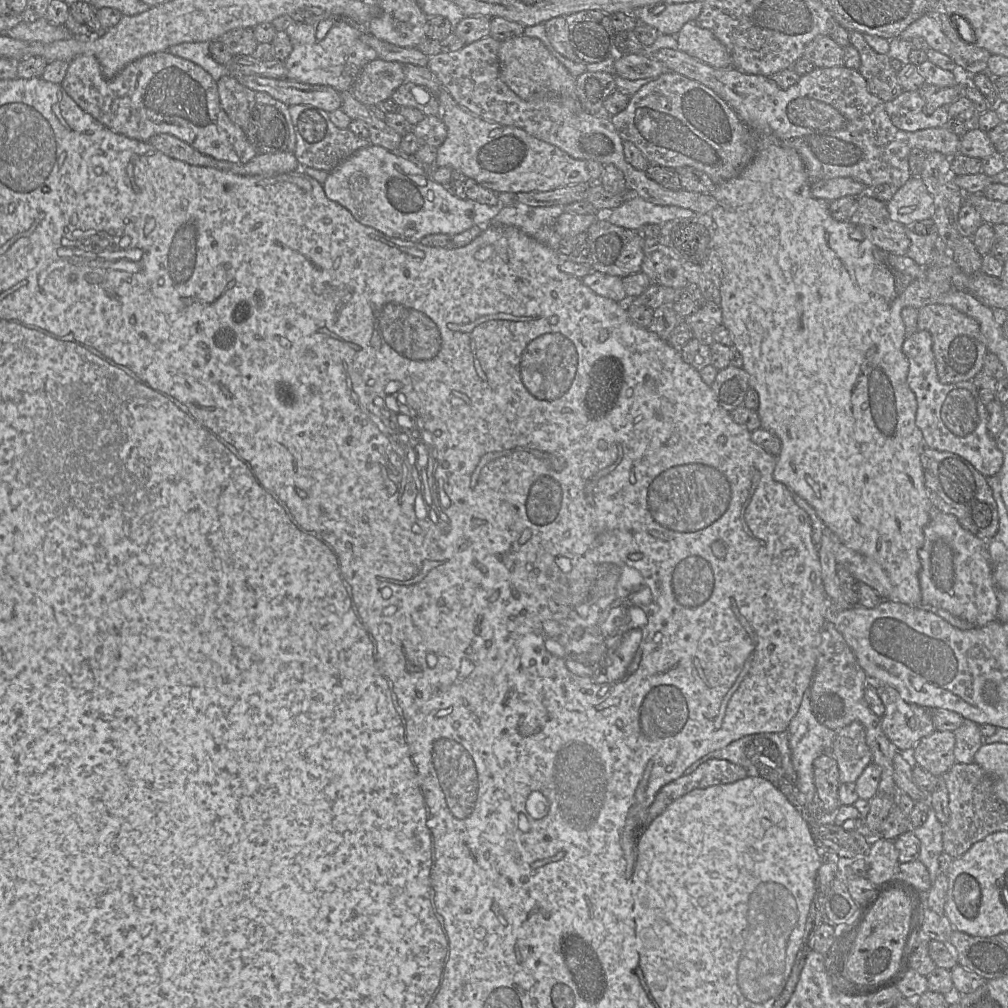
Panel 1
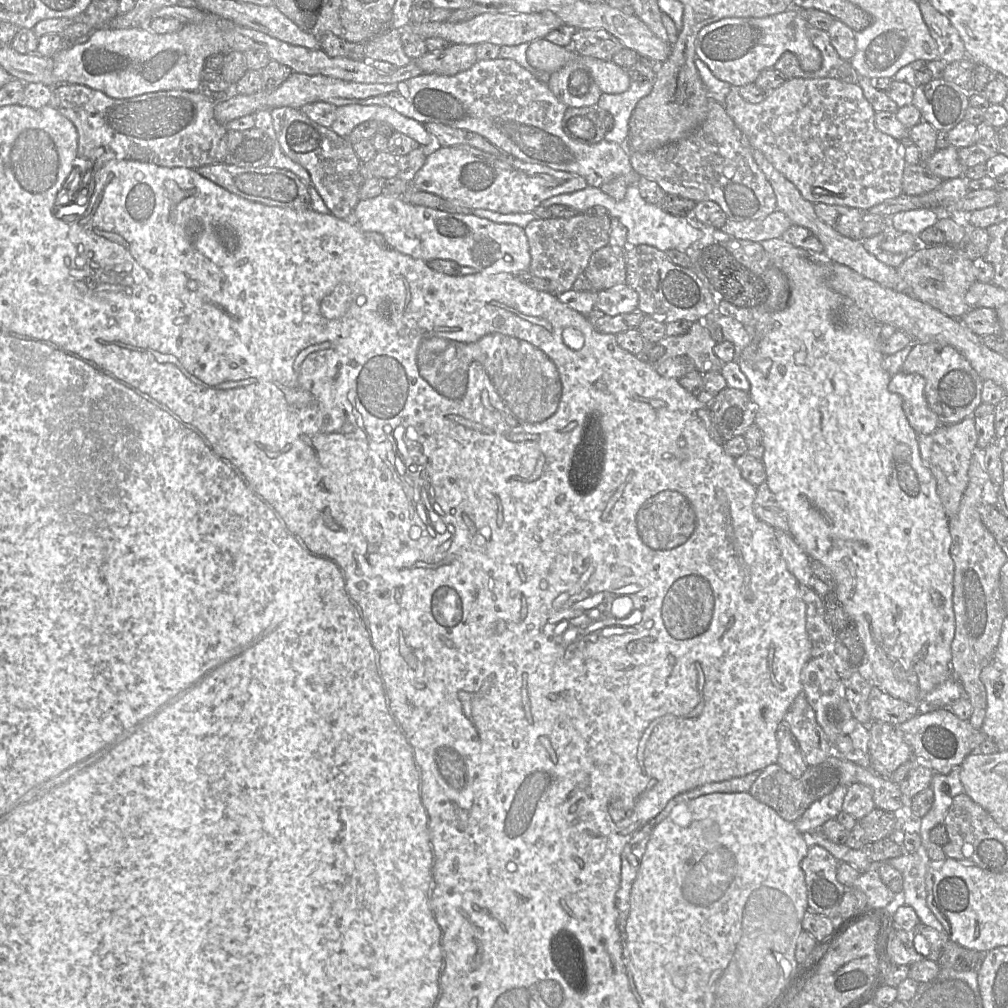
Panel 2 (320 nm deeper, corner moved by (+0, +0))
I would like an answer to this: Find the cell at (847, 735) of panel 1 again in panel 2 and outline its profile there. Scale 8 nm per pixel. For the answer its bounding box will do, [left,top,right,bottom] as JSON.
[794,786,848,836]

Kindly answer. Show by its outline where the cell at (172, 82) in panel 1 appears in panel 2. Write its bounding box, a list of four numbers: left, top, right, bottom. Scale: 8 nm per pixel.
[49,84,228,219]

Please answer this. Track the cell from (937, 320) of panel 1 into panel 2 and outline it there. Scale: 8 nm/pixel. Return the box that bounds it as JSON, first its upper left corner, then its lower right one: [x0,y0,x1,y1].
[901,342,983,426]

